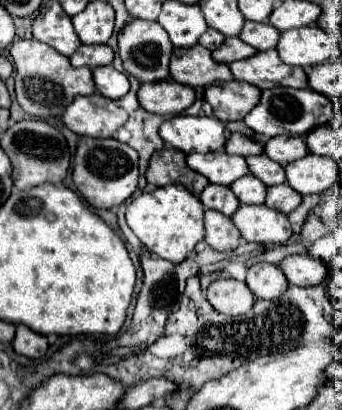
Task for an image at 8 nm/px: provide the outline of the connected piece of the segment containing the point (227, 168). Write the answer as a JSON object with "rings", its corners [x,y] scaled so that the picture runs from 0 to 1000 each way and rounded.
{"rings":[[[658,368],[547,378],[547,402],[635,451],[675,451],[681,441],[728,422],[728,407],[711,383],[664,378]]]}

